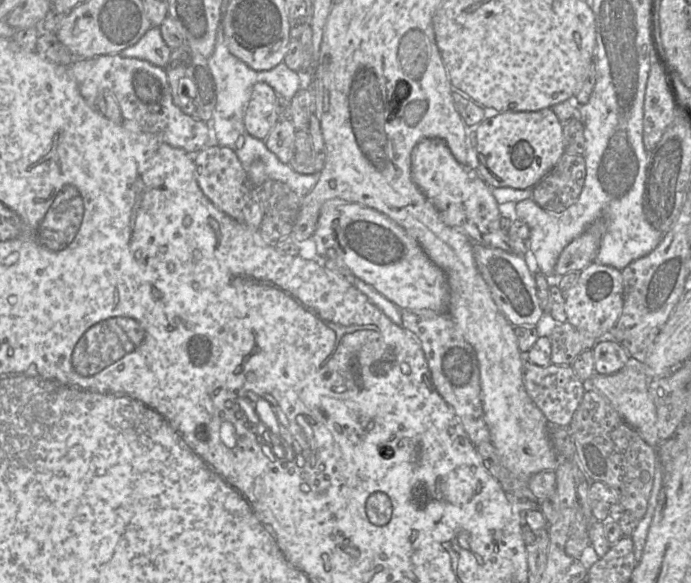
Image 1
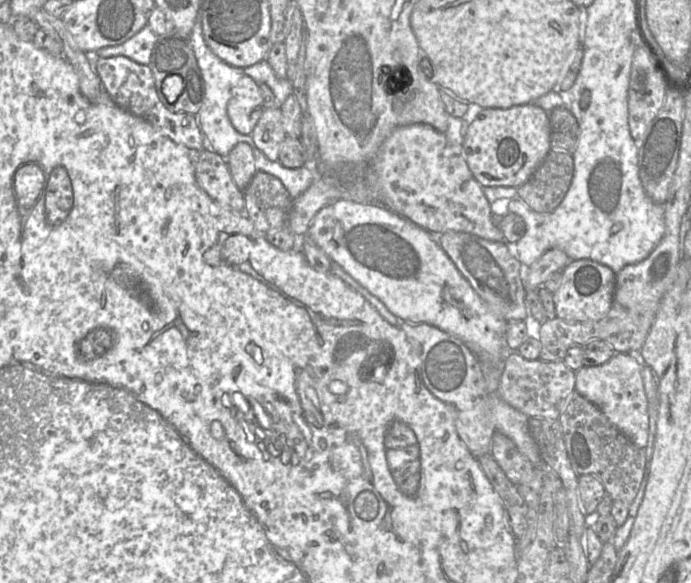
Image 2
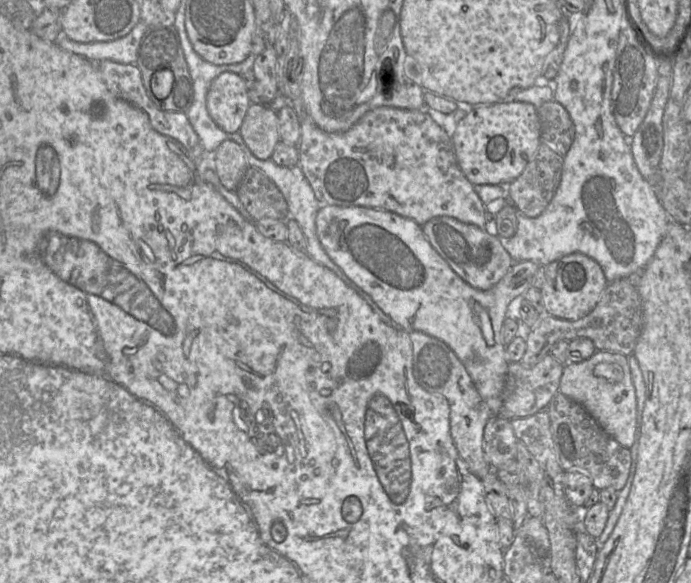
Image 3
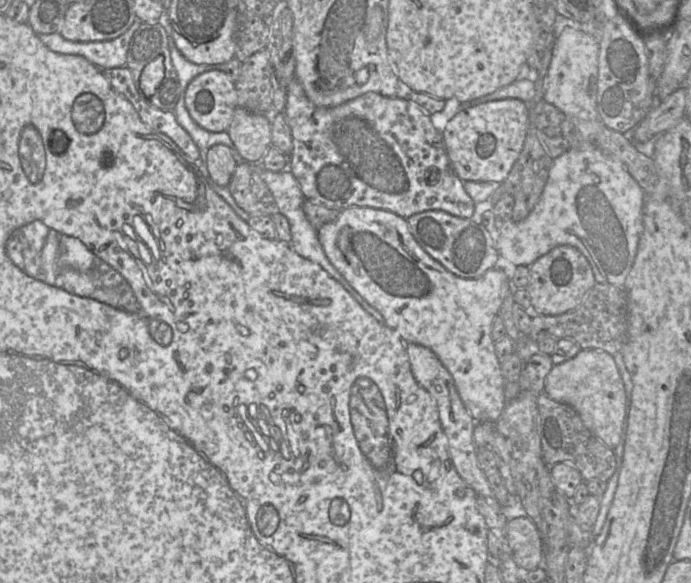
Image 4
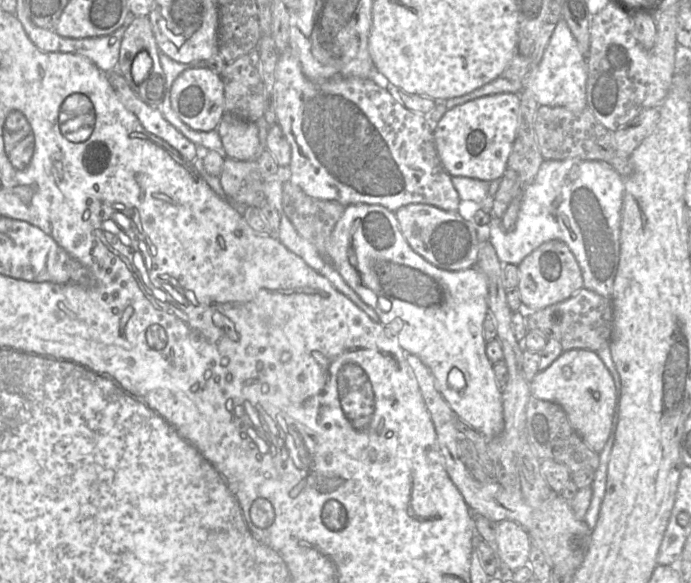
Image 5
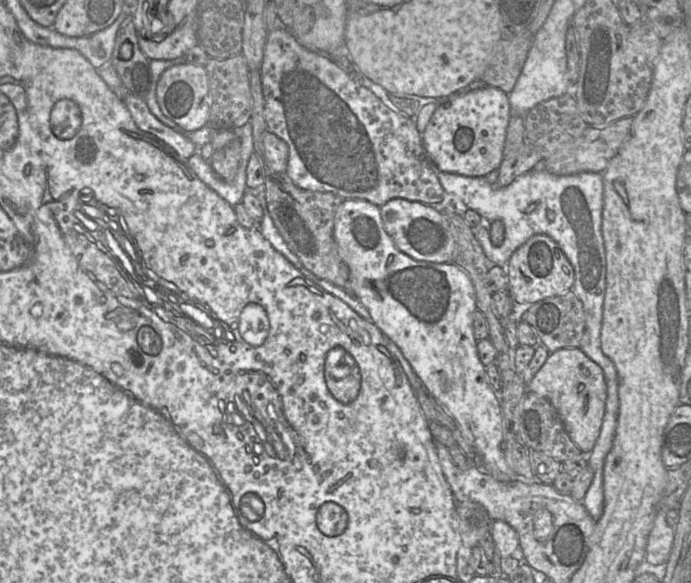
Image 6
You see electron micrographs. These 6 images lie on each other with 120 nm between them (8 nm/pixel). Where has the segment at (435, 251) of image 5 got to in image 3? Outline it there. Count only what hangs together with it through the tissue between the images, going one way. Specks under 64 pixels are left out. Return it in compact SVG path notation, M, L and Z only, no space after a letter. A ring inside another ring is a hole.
M440 216L427 221L421 228L431 246L451 269L463 281L477 290L487 291L494 287L514 263L497 236L490 235L475 225Z

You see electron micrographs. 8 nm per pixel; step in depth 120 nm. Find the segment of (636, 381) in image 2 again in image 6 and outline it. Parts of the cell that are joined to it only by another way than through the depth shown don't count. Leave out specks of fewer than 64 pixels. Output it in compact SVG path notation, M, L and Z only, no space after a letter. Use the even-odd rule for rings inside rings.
M564 348L551 352L531 382L527 391L548 400L561 417L565 430L574 444L589 454L600 434L605 413L607 386L601 367L579 348Z

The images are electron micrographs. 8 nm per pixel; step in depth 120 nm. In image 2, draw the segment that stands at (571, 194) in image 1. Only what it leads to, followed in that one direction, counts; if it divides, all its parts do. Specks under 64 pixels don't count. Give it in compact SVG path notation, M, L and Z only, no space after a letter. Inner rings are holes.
M551 149L528 180L517 188L517 197L536 212L552 212L568 192L573 174L572 154Z

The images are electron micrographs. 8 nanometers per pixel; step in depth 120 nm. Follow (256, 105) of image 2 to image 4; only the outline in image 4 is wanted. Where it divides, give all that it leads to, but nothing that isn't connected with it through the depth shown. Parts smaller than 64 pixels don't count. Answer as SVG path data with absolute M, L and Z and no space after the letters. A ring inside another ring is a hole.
M220 70L197 75L187 85L184 101L200 127L218 133L228 130L238 107L234 81Z

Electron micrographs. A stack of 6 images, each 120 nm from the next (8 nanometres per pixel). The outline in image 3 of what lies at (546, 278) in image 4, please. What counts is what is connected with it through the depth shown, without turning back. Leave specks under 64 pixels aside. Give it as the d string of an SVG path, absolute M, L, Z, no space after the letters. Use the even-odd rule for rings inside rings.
M572 253L545 266L545 282L540 289L547 314L561 320L577 320L589 314L608 284L601 267L590 257Z

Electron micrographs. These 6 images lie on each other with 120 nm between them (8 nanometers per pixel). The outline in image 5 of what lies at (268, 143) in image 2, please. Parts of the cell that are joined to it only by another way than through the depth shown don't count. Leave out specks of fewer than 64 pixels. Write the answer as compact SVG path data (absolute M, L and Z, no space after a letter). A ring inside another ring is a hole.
M225 113L217 126L217 131L228 158L255 161L262 151L259 130L255 122Z

